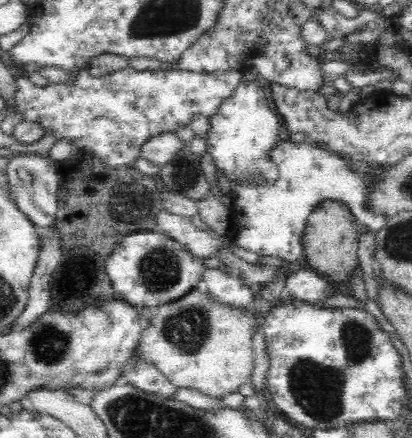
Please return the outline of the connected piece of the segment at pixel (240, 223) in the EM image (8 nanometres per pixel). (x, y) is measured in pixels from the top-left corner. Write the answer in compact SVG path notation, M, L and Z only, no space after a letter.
M279 139L272 158L278 164L279 179L274 185L244 185L236 194L231 208L232 232L230 240L236 247L253 251L264 257L280 257L286 261L296 261L301 256L301 237L306 229L308 217L320 205L328 201L346 208L357 223L366 225L371 231L378 232L388 223L386 210L376 209L372 195L381 173L363 173L342 159L308 143L292 144Z

